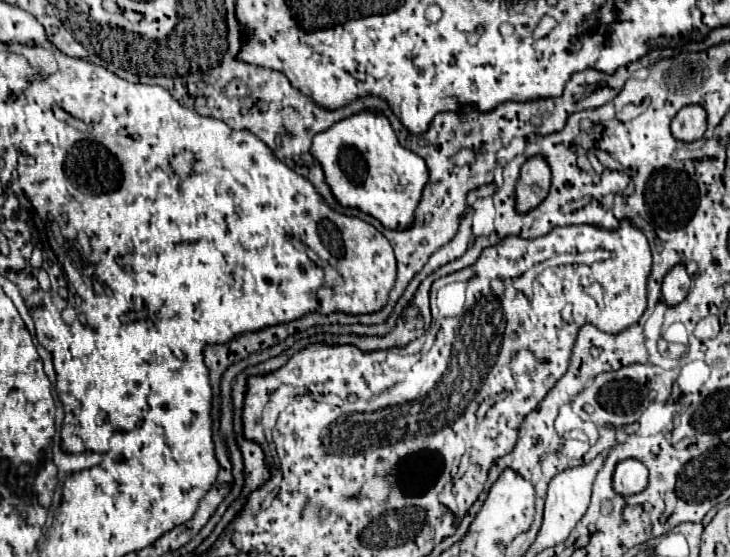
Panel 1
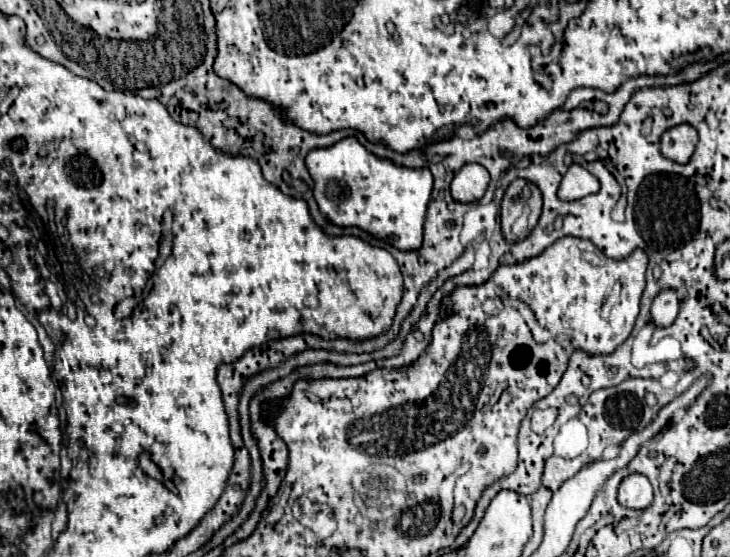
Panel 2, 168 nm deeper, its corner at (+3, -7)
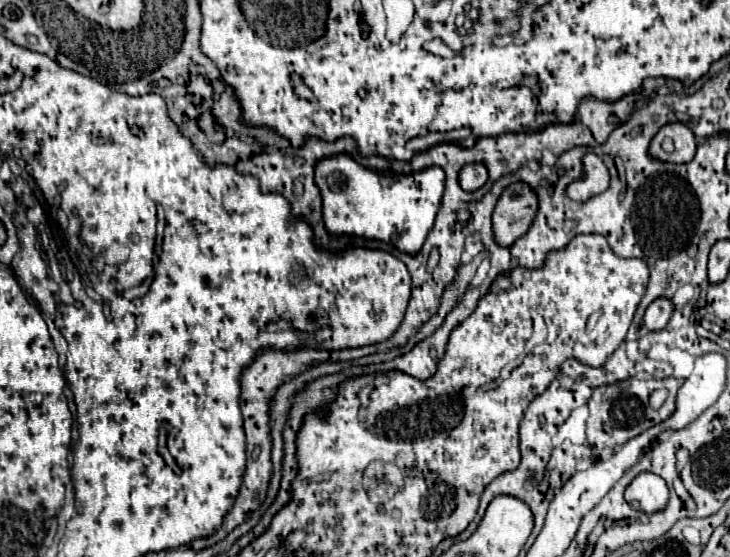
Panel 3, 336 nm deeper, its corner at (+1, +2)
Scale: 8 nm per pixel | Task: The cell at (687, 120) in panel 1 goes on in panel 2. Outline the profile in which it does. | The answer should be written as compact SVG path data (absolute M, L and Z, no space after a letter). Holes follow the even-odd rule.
M680 124L662 134L660 150L664 158L678 164L686 164L692 158L696 144L698 144L698 132L690 124Z

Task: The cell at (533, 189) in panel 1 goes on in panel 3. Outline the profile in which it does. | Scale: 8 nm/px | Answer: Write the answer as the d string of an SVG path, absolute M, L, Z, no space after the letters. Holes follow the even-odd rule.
M516 181L508 185L500 195L492 215L498 245L510 247L518 237L522 237L532 225L532 219L536 219L536 211L538 197L528 183Z

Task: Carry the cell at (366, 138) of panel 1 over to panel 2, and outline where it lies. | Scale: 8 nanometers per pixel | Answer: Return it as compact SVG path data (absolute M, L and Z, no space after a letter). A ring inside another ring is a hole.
M344 138L330 148L312 150L306 156L306 168L314 180L314 200L318 202L320 212L336 226L356 226L388 242L398 250L418 250L422 246L424 218L432 194L432 174L428 168L404 168L396 166L390 160L380 160L374 154L368 154L366 148L356 138ZM346 186L346 194L336 196L336 188Z

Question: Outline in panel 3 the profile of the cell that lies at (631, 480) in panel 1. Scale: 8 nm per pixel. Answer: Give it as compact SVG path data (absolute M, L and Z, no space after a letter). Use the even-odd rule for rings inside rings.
M640 473L626 487L626 501L632 509L654 513L664 509L668 503L668 487L666 481L654 473Z

